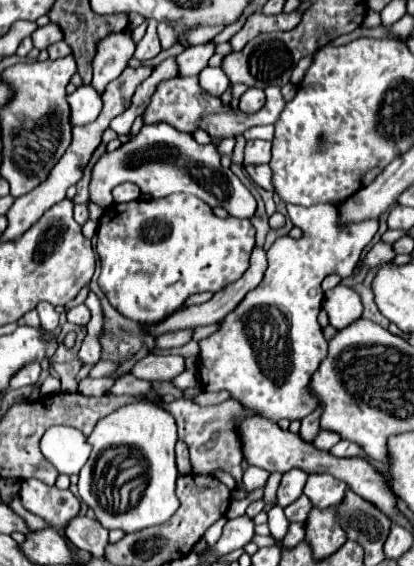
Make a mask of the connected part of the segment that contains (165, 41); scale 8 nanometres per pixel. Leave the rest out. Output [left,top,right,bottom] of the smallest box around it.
[157,22,176,50]

